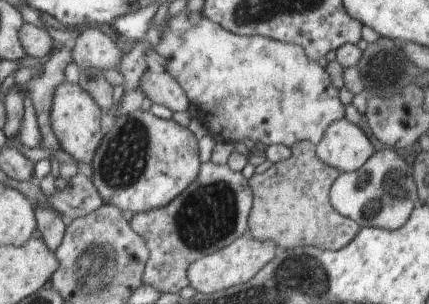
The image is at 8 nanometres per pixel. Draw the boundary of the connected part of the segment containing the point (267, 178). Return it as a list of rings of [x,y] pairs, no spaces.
[[[308,140],[295,143],[290,159],[278,162],[264,173],[255,173],[250,178],[253,202],[249,226],[254,239],[274,241],[282,249],[314,246],[339,250],[356,237],[361,227],[354,220],[340,215],[329,200],[331,185],[340,173],[317,158],[316,148]]]

